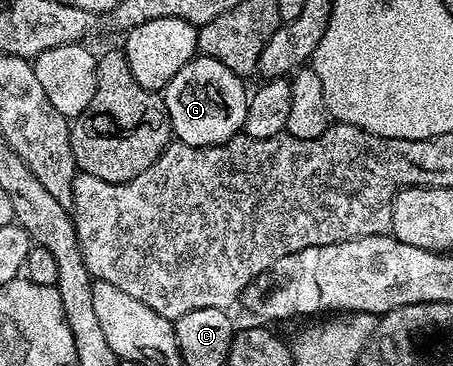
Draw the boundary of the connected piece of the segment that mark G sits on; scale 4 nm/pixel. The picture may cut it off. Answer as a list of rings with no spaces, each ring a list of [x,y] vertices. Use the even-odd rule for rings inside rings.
[[[207,55],[190,59],[185,69],[161,92],[174,138],[185,145],[212,147],[228,143],[234,135],[240,134],[249,98],[248,88],[243,88],[243,83],[244,80],[225,69],[221,61]]]

